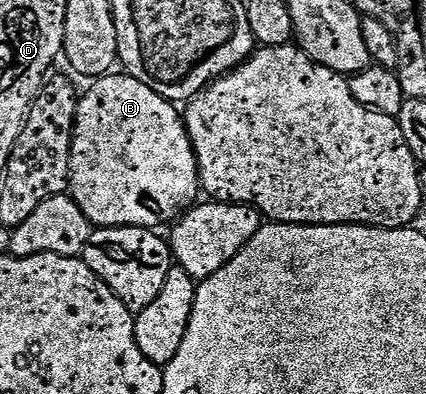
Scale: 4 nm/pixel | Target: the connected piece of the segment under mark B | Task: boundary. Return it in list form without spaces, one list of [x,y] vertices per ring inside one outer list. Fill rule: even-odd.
[[[108,74],[82,93],[71,151],[73,199],[99,228],[149,228],[170,225],[200,199],[201,169],[187,125],[174,103],[156,92],[146,79]]]

